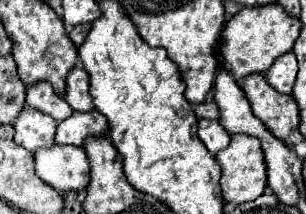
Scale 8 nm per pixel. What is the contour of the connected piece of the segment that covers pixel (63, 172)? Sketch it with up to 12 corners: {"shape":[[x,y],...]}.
{"shape":[[53,144],[33,154],[37,176],[57,192],[85,190],[83,148]]}

